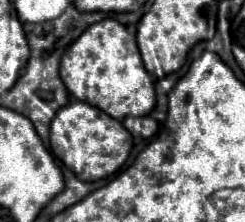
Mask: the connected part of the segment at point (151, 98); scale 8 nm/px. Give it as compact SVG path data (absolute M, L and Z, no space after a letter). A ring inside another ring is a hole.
M103 19L89 25L83 35L61 57L61 79L69 93L117 121L125 117L149 115L155 107L155 87L151 75L141 63L135 37L115 19Z

